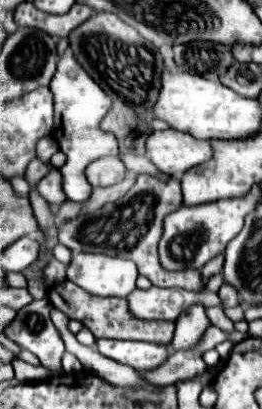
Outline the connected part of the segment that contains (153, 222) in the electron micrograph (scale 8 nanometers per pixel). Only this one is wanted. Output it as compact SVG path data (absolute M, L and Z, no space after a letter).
M137 175L135 185L117 201L107 203L99 211L87 213L83 217L65 221L59 225L59 243L69 247L73 253L103 253L111 257L123 257L137 263L141 275L149 277L157 287L183 287L189 291L203 291L205 283L199 269L185 271L167 271L159 263L157 243L163 233L163 217L177 211L183 205L179 179L171 177L169 181L159 181L151 175Z

